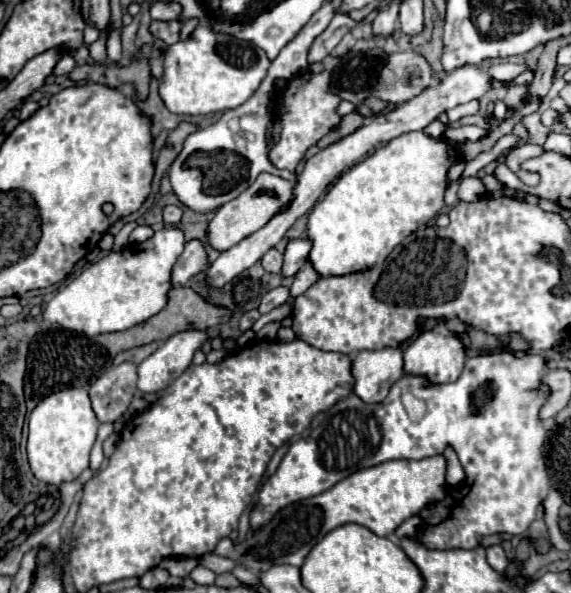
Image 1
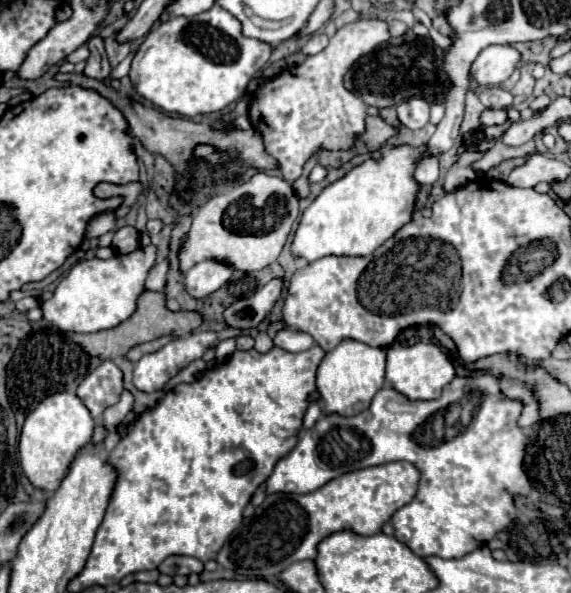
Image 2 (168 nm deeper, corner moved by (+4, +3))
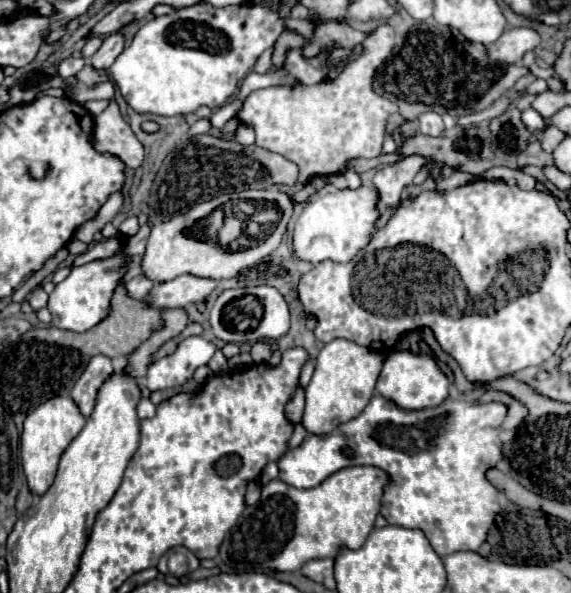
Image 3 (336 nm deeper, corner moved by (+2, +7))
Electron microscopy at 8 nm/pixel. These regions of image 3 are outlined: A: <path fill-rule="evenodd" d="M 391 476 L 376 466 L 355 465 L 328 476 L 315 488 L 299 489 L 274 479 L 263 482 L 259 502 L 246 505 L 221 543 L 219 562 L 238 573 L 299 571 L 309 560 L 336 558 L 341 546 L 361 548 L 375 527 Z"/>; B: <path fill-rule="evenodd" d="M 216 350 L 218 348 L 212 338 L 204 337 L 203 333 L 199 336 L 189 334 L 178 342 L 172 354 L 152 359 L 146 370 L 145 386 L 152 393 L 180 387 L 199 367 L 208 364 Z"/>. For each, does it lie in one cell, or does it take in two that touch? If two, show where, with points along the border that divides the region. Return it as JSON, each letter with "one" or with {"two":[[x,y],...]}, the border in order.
{"A":"one","B":"one"}

